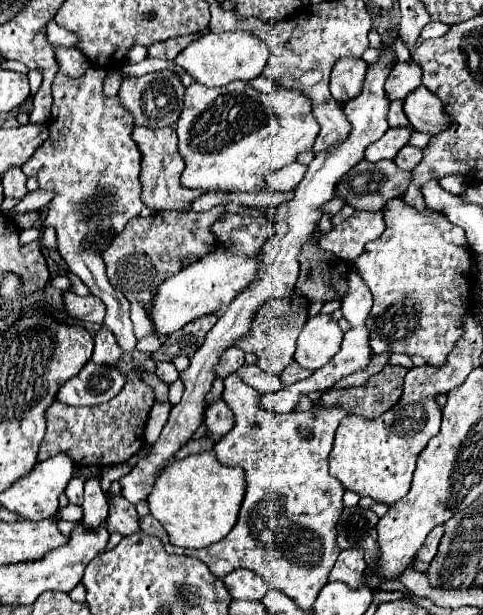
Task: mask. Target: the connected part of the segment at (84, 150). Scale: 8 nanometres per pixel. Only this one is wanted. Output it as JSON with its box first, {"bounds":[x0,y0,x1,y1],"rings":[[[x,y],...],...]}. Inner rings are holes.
{"bounds":[23,65,143,353],"rings":[[[91,65],[81,77],[69,77],[59,71],[55,73],[51,85],[53,109],[47,123],[49,139],[23,165],[23,173],[27,177],[35,177],[41,189],[55,191],[55,199],[49,203],[43,223],[55,227],[59,255],[67,263],[69,271],[105,303],[107,313],[103,323],[115,333],[119,347],[125,353],[131,353],[135,351],[137,337],[129,319],[129,301],[109,283],[103,259],[97,259],[93,251],[81,251],[85,231],[115,229],[119,233],[125,223],[137,217],[143,209],[143,203],[139,201],[141,155],[137,143],[131,139],[133,117],[121,105],[119,97],[107,97],[103,93],[103,79],[105,69],[99,65]]]}

